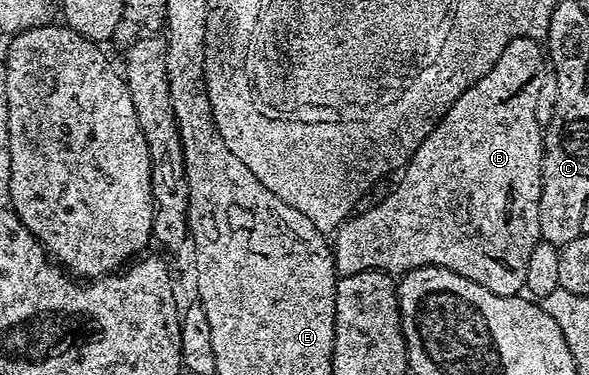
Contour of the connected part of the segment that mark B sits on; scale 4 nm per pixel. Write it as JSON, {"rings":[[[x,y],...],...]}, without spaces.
{"rings":[[[520,37],[512,40],[501,53],[500,59],[492,65],[476,85],[464,89],[460,97],[444,113],[444,117],[424,137],[420,149],[410,158],[409,163],[402,168],[397,176],[398,184],[379,201],[375,207],[370,207],[366,212],[355,213],[346,222],[338,226],[332,235],[332,252],[334,254],[334,270],[339,276],[360,273],[361,271],[385,271],[387,273],[405,273],[417,267],[439,267],[448,269],[452,273],[460,273],[460,277],[468,277],[468,281],[476,281],[476,285],[484,285],[497,295],[517,295],[526,286],[526,274],[528,273],[528,257],[532,249],[540,241],[540,221],[538,220],[538,206],[542,196],[542,140],[544,128],[536,121],[536,97],[540,97],[540,81],[548,73],[548,59],[544,54],[544,47],[539,40]]]}

